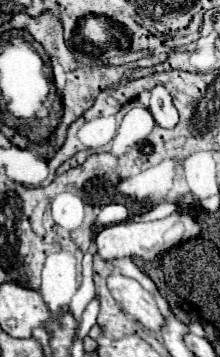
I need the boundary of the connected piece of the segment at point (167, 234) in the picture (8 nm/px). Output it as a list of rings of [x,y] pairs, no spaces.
[[[172,214],[164,220],[156,220],[156,222],[120,222],[114,224],[110,228],[104,228],[98,236],[96,236],[96,246],[98,246],[98,254],[104,260],[114,260],[114,258],[140,258],[144,262],[150,262],[157,256],[161,256],[166,250],[174,248],[180,242],[186,242],[190,238],[198,238],[202,232],[200,222],[190,216],[190,214]]]

